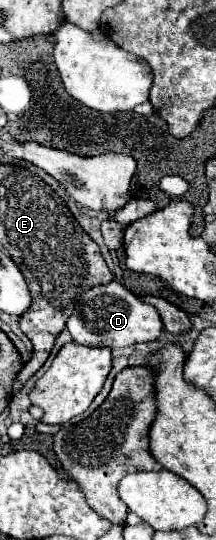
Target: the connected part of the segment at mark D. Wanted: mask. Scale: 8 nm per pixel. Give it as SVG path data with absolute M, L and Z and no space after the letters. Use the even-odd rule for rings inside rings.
M113 280L111 284L93 286L81 296L81 300L75 304L71 318L67 320L67 330L71 332L77 344L119 348L157 340L163 330L163 324L153 306L145 304L141 298L129 292L127 286Z

